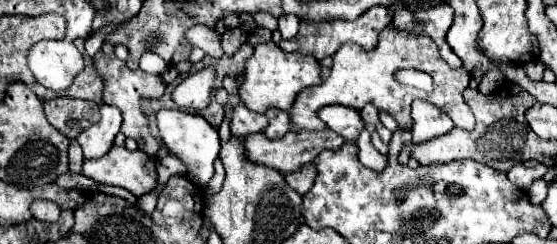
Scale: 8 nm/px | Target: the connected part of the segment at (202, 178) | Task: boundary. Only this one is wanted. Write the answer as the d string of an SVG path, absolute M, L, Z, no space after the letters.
M161 109L157 113L157 127L159 127L161 139L165 141L169 151L187 165L191 181L199 187L205 187L209 183L209 179L213 177L213 163L221 149L217 129L213 125L209 125L201 115L181 111L181 109Z

